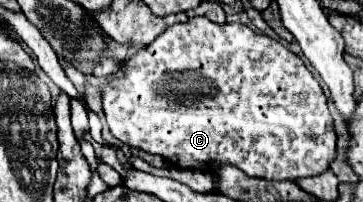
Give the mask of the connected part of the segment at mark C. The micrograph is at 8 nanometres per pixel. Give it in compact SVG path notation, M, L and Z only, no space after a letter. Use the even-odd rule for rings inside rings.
M189 18L185 24L175 24L173 28L167 28L161 36L157 36L157 40L153 40L149 46L145 46L143 50L139 50L137 54L133 54L125 62L103 56L95 64L93 76L97 76L97 78L111 78L113 76L113 80L109 84L103 84L99 88L101 106L103 106L103 112L105 112L111 134L117 140L121 140L123 144L131 146L131 148L139 148L139 150L145 150L149 154L163 156L173 166L195 168L195 170L203 170L203 172L213 174L221 164L233 164L251 178L297 180L297 178L303 178L303 176L315 176L315 174L325 172L329 168L331 160L335 158L335 140L337 140L337 136L333 132L333 118L329 114L327 98L325 98L319 82L305 68L305 64L301 62L301 58L297 54L293 54L289 48L285 48L277 40L273 40L273 38L261 34L261 32L251 30L245 24L237 24L237 22L233 22L233 24L215 24L209 18Z

